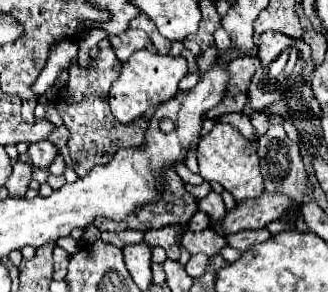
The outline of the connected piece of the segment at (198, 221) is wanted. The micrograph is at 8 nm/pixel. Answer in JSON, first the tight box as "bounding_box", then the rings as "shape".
{"bounding_box":[189,211,209,231],"shape":[[[197,211],[193,215],[193,219],[189,221],[189,229],[191,231],[201,231],[201,229],[207,229],[207,227],[209,227],[209,217],[203,211]]]}

